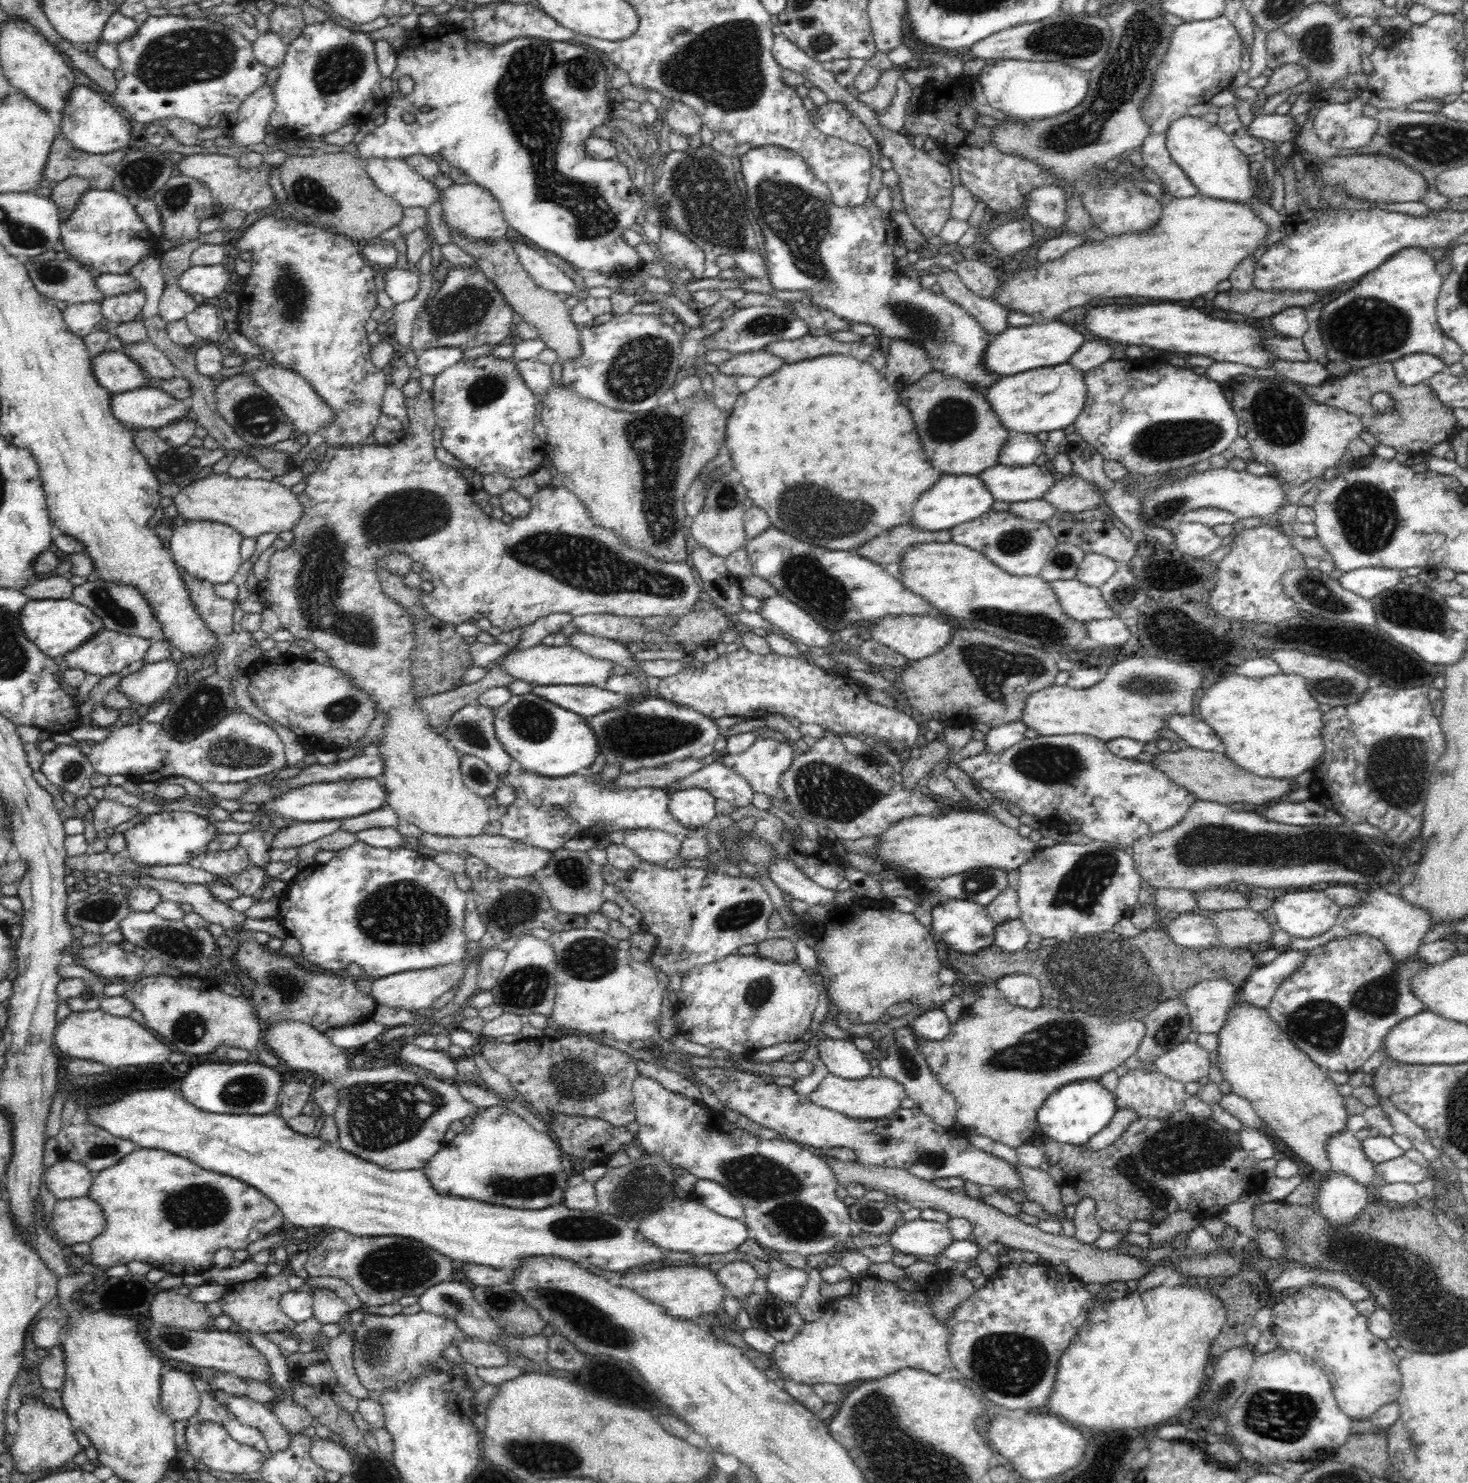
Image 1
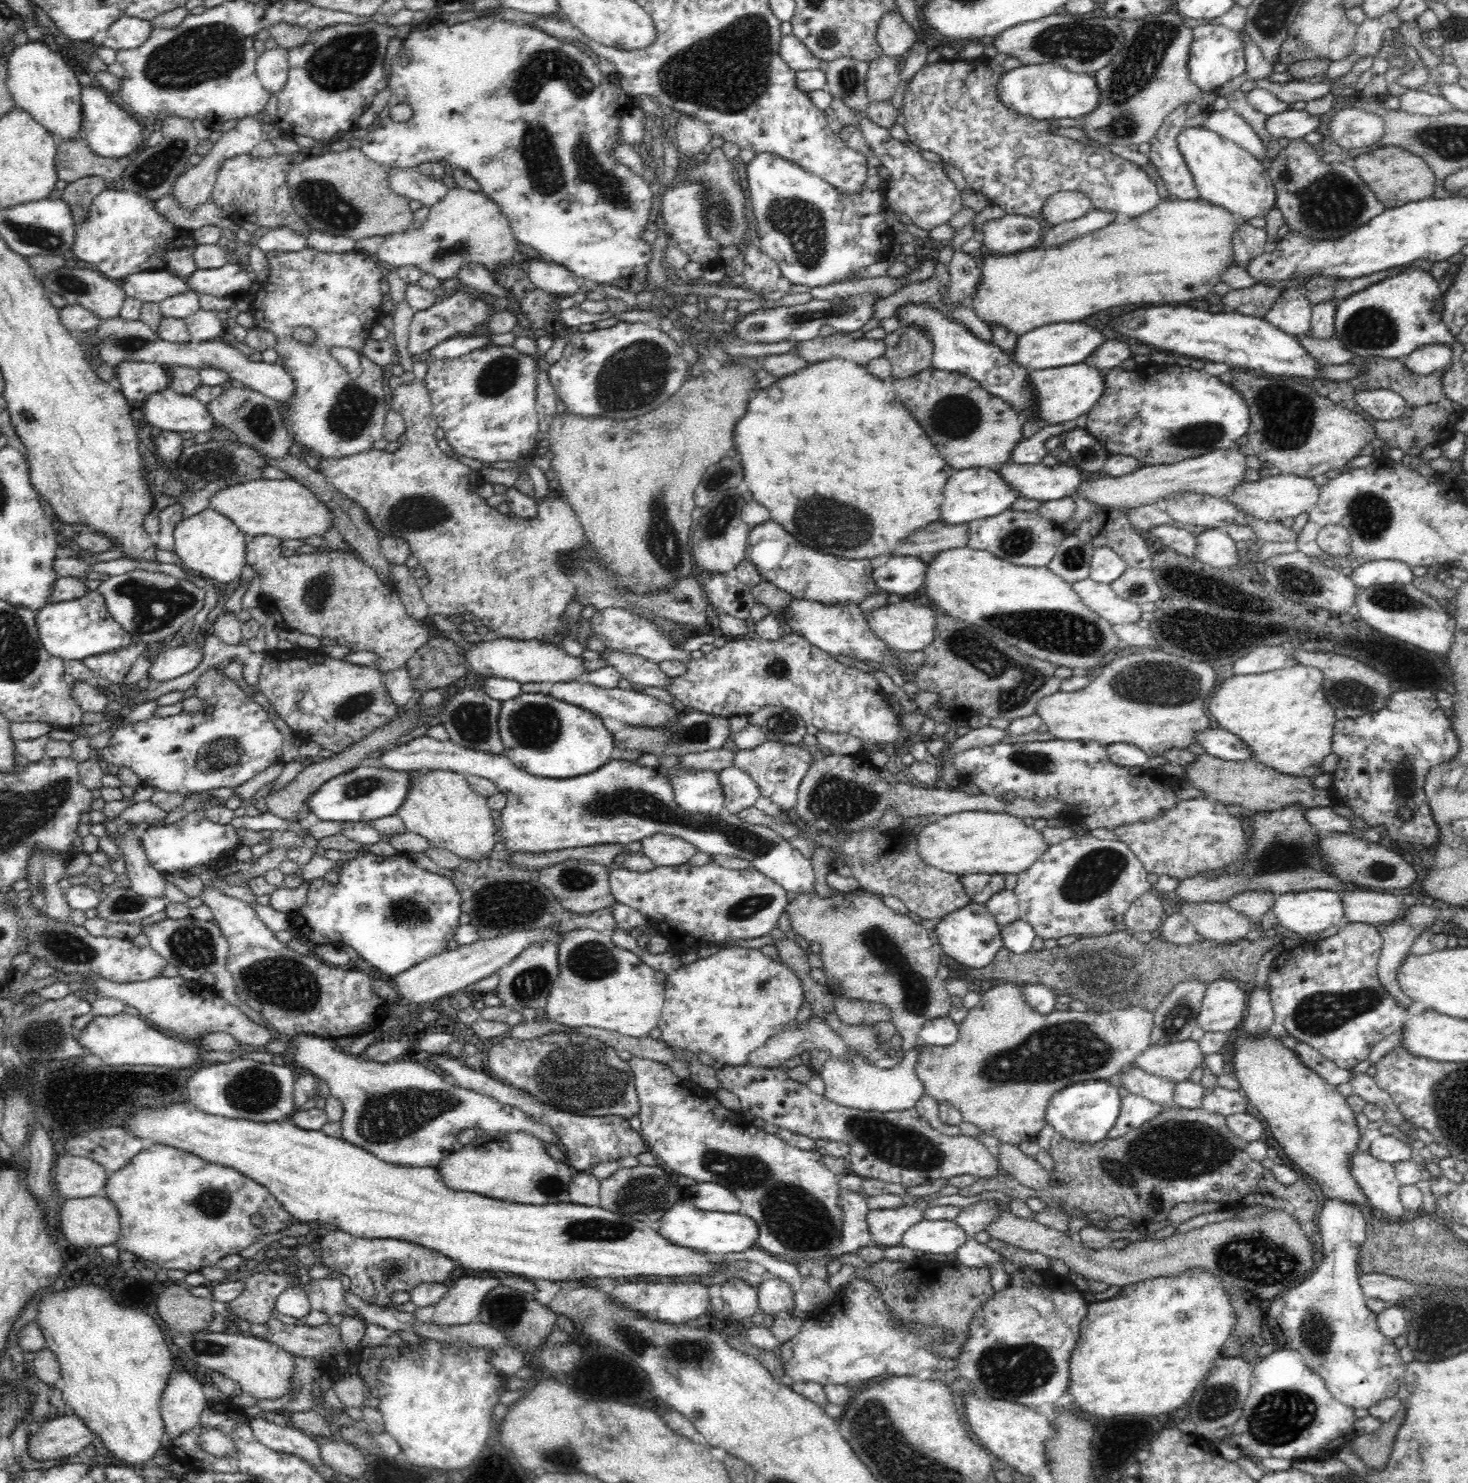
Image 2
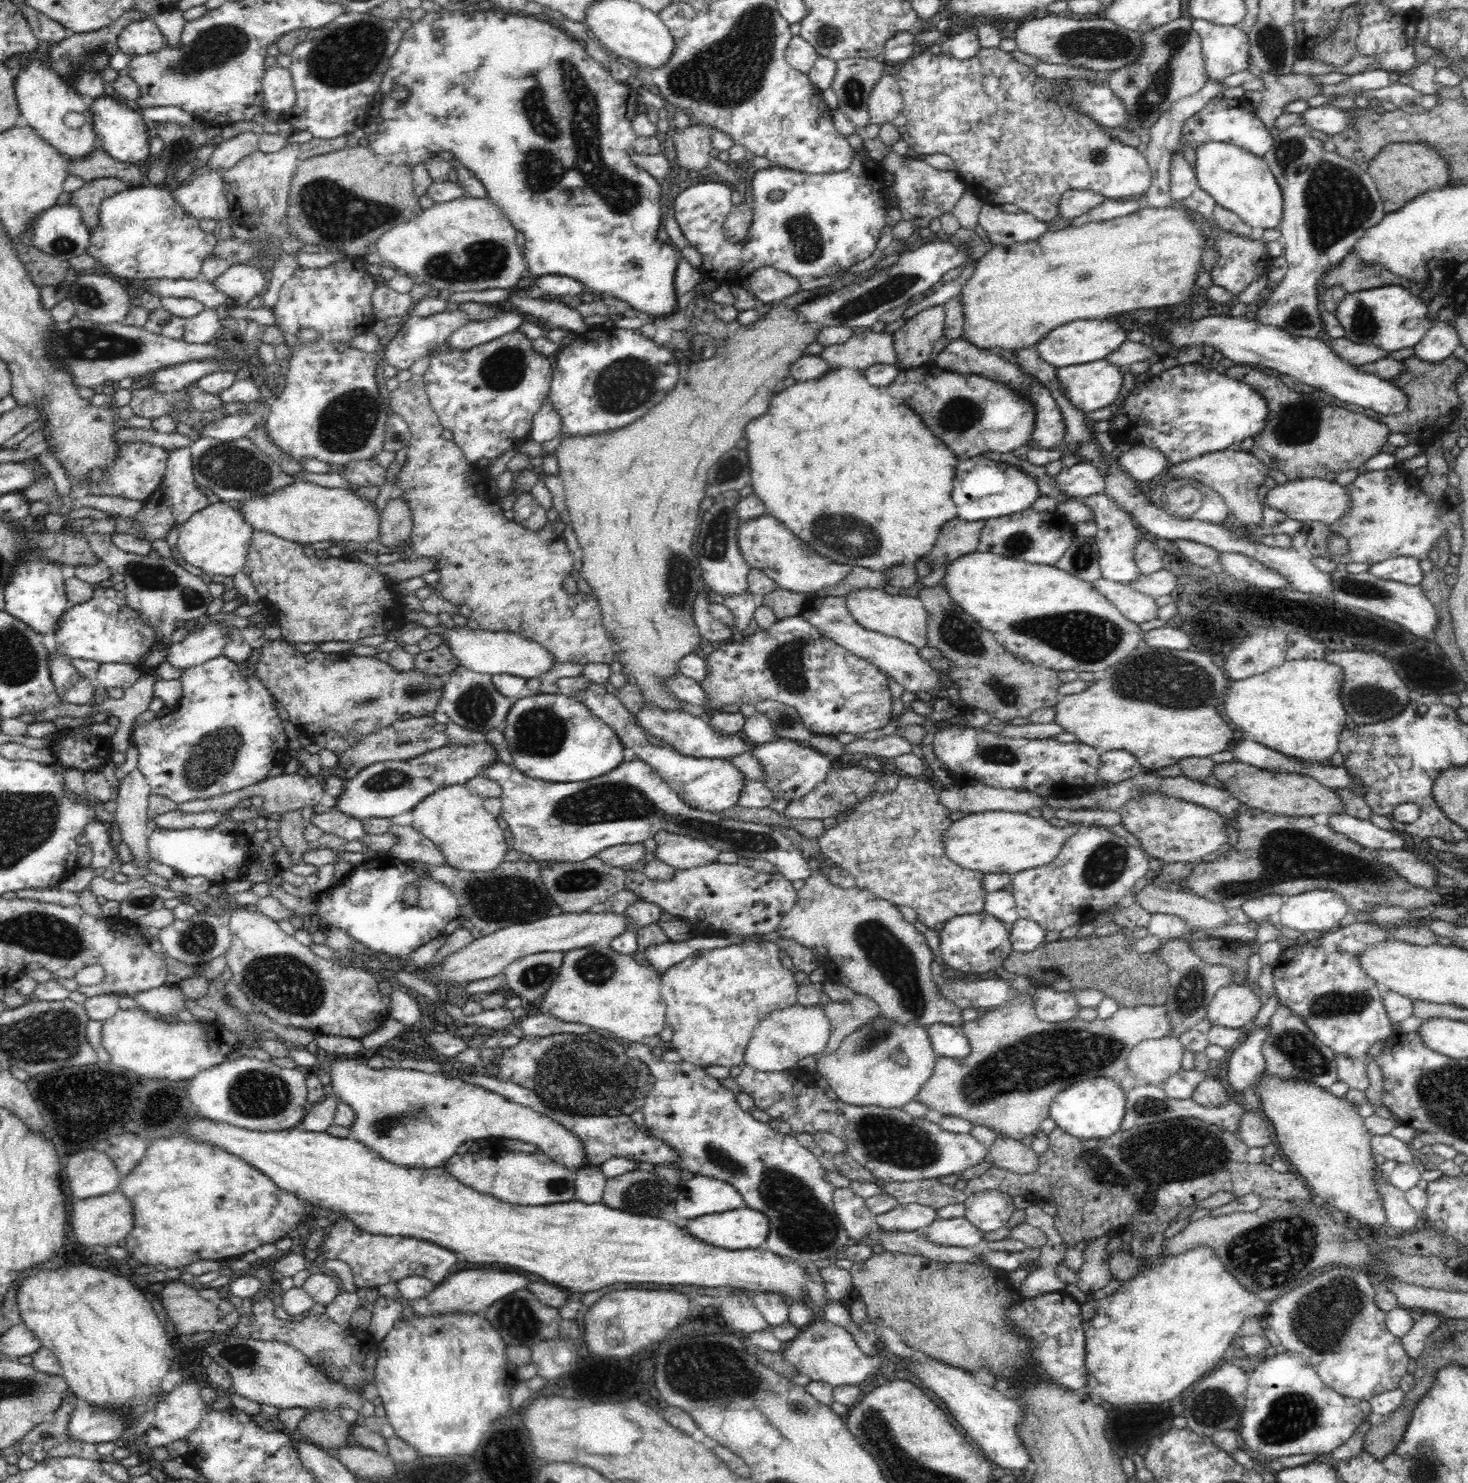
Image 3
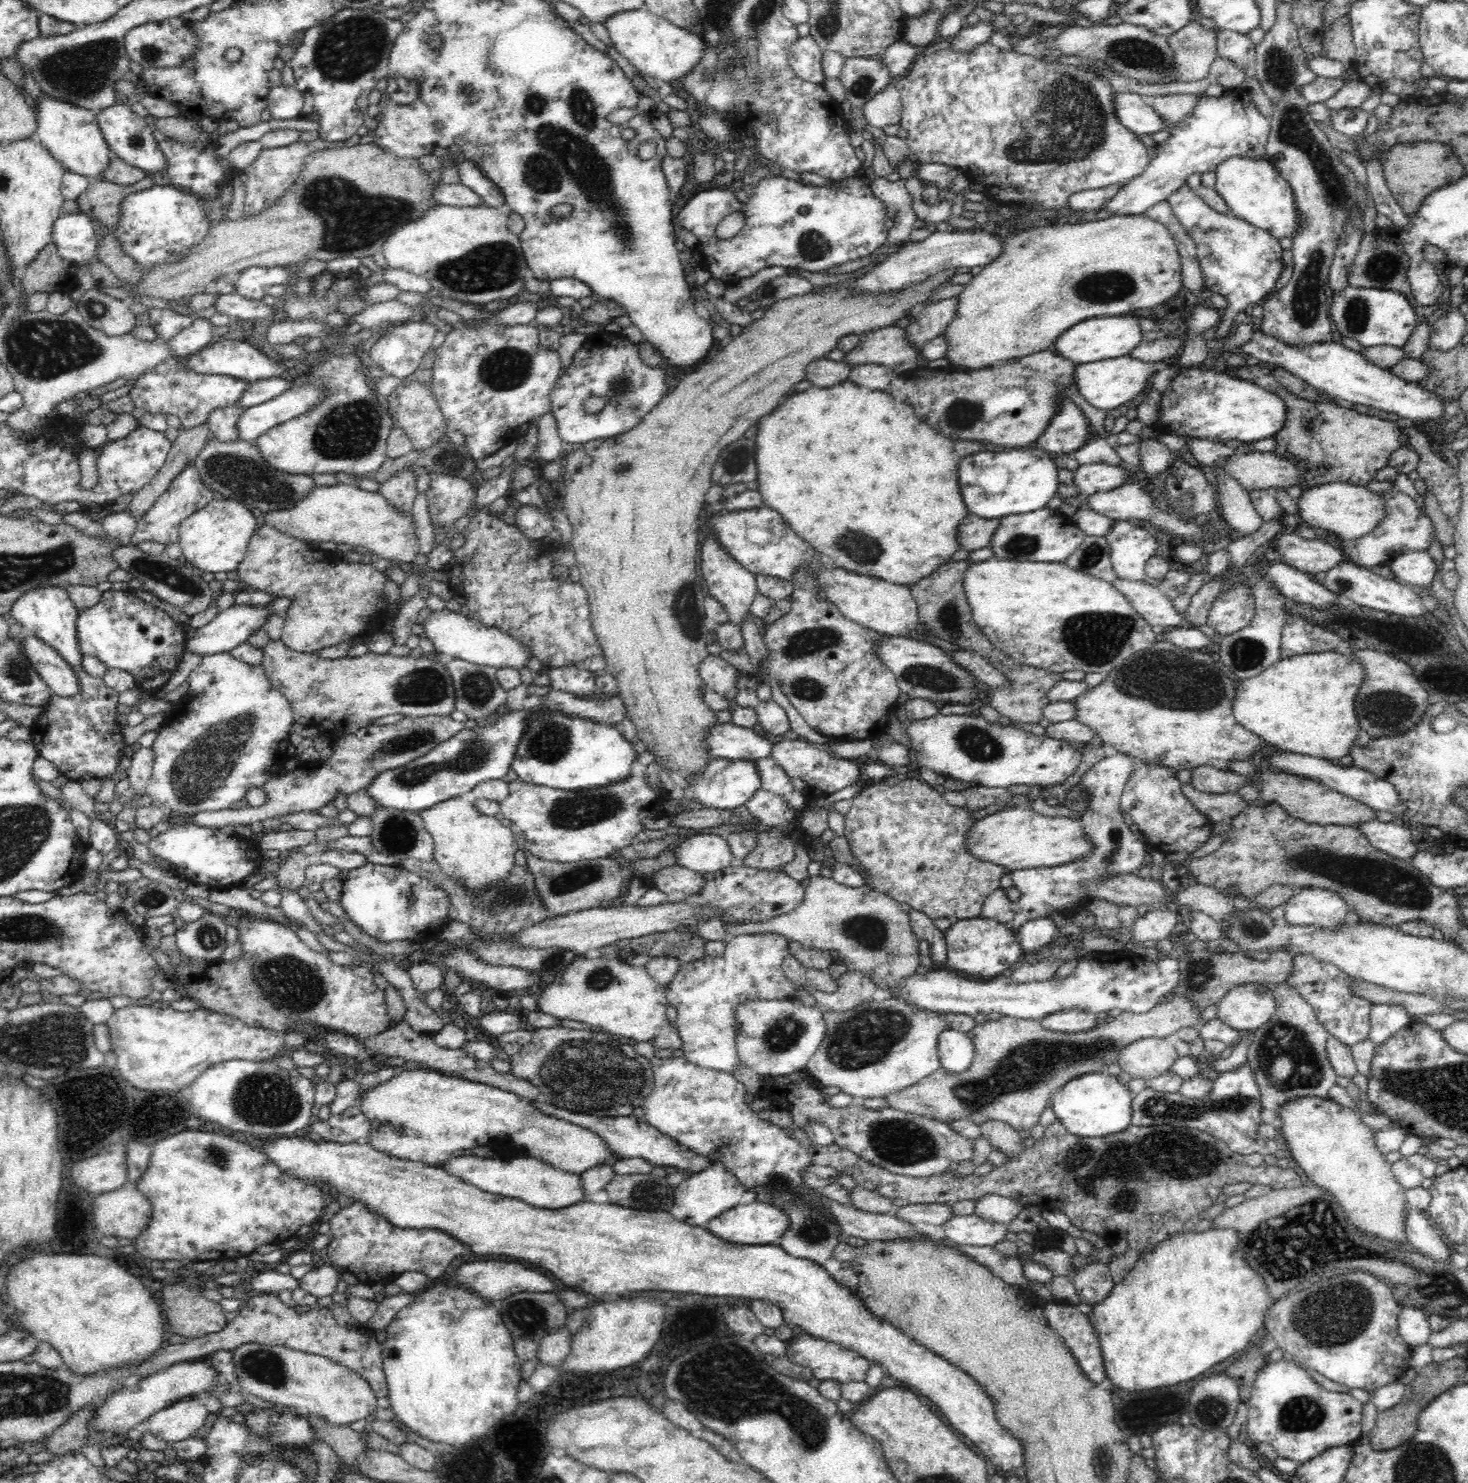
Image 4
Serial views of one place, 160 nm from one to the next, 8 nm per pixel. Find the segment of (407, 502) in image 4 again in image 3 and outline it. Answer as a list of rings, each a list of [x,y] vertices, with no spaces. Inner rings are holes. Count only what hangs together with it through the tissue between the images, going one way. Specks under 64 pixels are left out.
[[[403,496],[390,499],[380,517],[380,542],[388,548],[396,548],[410,538],[413,518]]]

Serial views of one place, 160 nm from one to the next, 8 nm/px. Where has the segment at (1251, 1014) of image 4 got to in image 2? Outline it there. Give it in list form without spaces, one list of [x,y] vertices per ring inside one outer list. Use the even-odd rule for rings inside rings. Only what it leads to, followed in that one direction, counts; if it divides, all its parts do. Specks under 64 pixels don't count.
[[[1218,979],[1208,983],[1197,1016],[1197,1026],[1205,1032],[1228,1033],[1242,1023],[1247,1008],[1247,995],[1247,987],[1236,981]]]

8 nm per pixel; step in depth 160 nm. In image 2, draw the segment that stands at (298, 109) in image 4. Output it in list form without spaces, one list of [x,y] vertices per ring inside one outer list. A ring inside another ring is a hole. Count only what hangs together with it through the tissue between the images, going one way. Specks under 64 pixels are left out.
[[[282,47],[266,49],[255,64],[258,78],[269,95],[280,94],[289,73],[288,57]]]

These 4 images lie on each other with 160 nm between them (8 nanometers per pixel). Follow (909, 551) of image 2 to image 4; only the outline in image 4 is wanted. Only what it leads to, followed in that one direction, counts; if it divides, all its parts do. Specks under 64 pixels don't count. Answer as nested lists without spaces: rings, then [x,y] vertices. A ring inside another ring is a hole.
[[[968,513],[966,518],[958,524],[956,538],[959,548],[962,550],[975,551],[984,546],[989,546],[990,539],[998,528],[999,519],[980,518]]]

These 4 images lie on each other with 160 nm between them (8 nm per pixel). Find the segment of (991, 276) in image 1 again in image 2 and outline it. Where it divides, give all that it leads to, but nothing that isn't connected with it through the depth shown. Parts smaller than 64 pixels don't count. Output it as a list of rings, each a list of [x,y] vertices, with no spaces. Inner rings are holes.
[[[954,251],[949,271],[953,277],[953,285],[948,288],[951,302],[970,307],[982,276],[980,266],[976,264],[973,257],[970,257],[970,254]]]

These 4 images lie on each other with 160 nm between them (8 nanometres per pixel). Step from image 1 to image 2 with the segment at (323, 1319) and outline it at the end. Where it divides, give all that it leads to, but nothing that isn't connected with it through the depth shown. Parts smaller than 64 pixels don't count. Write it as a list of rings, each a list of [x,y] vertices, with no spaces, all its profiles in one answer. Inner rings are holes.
[[[329,1276],[322,1279],[311,1279],[303,1289],[308,1293],[312,1310],[320,1310],[329,1317],[334,1314],[344,1314],[347,1308],[344,1285],[340,1279]]]

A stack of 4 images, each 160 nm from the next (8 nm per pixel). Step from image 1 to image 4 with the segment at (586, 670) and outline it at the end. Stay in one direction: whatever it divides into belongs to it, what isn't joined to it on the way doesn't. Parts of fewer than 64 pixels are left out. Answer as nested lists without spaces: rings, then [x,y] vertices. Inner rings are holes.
[[[444,609],[442,612],[429,611],[428,618],[423,623],[425,638],[434,643],[436,653],[450,655],[453,659],[459,659],[478,666],[492,666],[498,668],[526,668],[528,660],[533,658],[530,650],[527,650],[518,640],[510,637],[505,632],[496,628],[484,626],[470,616],[464,616],[462,612],[450,612]]]

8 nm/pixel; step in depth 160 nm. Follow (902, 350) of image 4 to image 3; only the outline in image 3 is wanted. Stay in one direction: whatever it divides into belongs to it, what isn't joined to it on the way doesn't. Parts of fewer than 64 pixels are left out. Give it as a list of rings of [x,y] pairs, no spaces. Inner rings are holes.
[[[867,329],[855,331],[843,344],[826,345],[819,355],[832,369],[850,367],[863,371],[876,363],[897,366],[894,343],[893,334]]]

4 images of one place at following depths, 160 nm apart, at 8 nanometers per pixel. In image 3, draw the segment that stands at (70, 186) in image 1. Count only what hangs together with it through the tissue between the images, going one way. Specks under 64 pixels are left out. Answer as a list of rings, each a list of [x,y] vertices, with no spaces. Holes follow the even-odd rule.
[[[100,178],[86,181],[81,188],[71,192],[69,204],[81,210],[81,219],[90,232],[98,230],[100,203],[113,194],[132,186],[122,184],[116,178]]]

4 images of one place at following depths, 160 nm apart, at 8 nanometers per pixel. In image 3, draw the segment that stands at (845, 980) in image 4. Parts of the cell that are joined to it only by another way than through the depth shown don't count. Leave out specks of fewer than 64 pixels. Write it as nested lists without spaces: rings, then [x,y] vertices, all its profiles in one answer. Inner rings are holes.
[[[854,994],[848,1002],[824,1001],[825,1013],[829,1018],[830,1036],[820,1054],[828,1055],[836,1051],[842,1038],[851,1031],[858,1030],[863,1023],[870,1022],[881,1012],[878,1004],[863,994]]]

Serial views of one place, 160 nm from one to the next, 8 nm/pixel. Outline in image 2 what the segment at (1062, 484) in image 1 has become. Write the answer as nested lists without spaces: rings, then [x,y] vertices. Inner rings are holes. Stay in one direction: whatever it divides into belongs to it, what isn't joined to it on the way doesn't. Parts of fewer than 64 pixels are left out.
[[[1237,448],[1214,450],[1214,452],[1169,465],[1143,466],[1130,474],[1114,478],[1100,475],[1091,475],[1081,482],[1076,496],[1088,498],[1096,502],[1100,507],[1119,509],[1125,511],[1129,508],[1138,508],[1153,504],[1158,499],[1166,499],[1166,496],[1176,492],[1198,492],[1209,494],[1218,498],[1229,497],[1244,479],[1246,469],[1246,455]]]

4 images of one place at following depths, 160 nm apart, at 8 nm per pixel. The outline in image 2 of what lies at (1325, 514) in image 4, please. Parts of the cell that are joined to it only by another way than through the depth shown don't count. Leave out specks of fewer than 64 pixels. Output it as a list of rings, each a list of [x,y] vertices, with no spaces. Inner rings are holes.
[[[1293,474],[1272,475],[1260,477],[1258,480],[1244,481],[1229,496],[1224,498],[1239,511],[1266,522],[1278,522],[1288,517],[1295,518],[1302,512],[1309,512],[1320,501],[1320,486],[1312,478],[1296,476]]]

